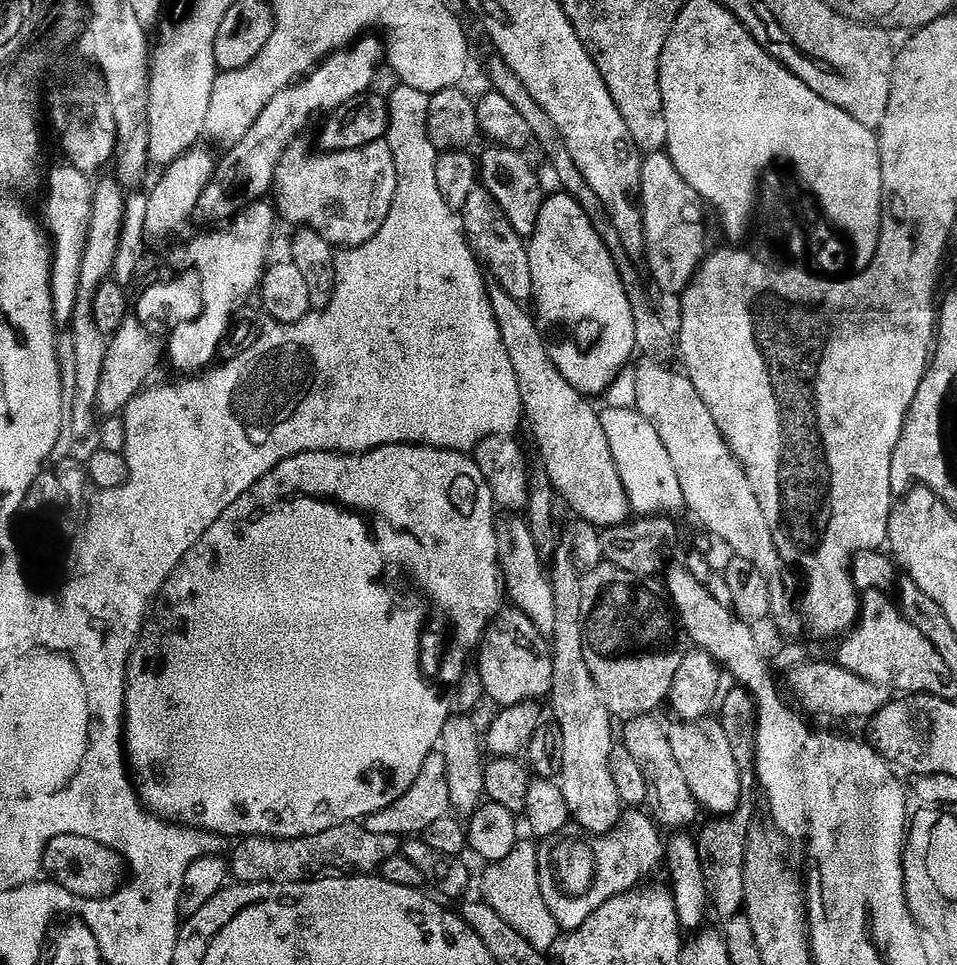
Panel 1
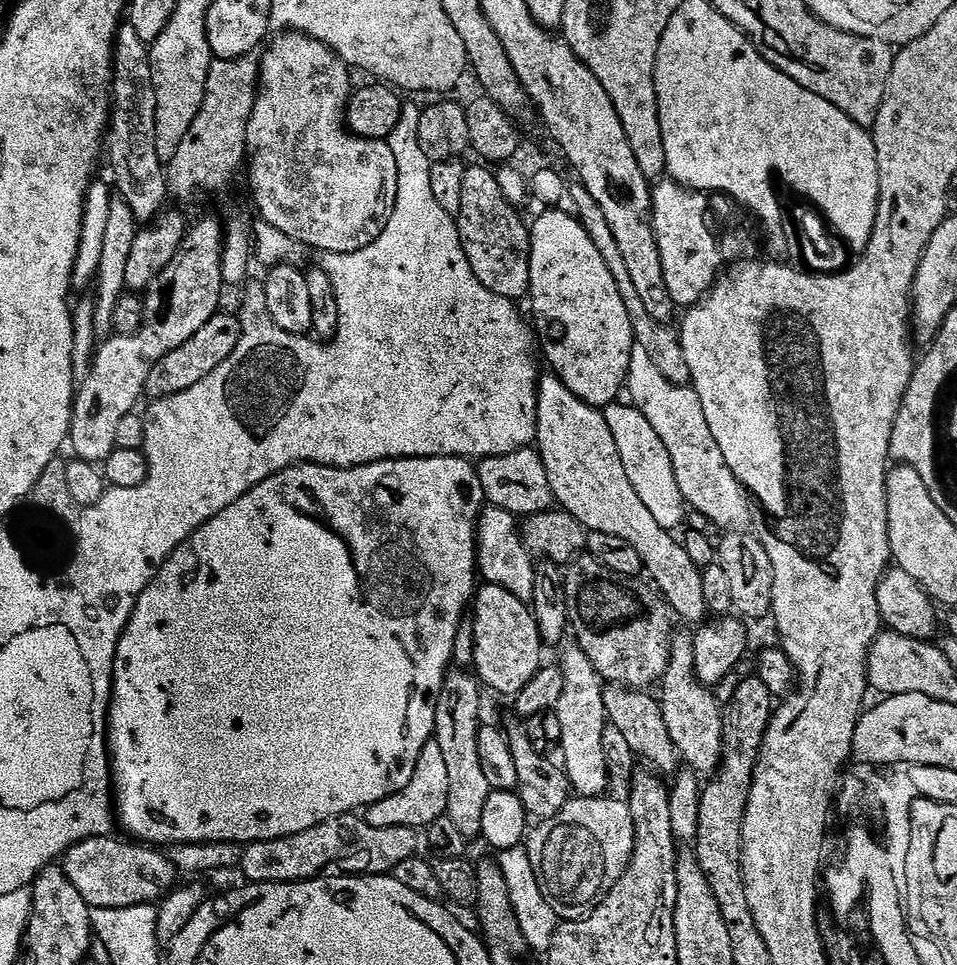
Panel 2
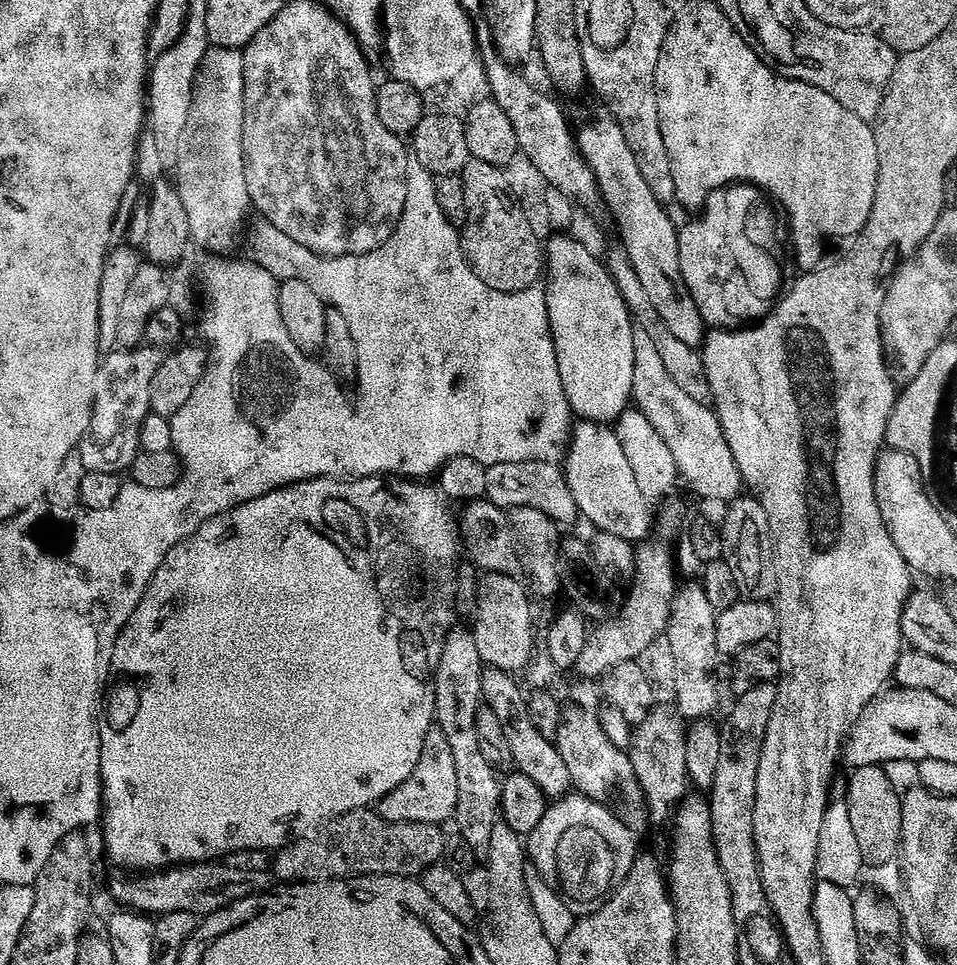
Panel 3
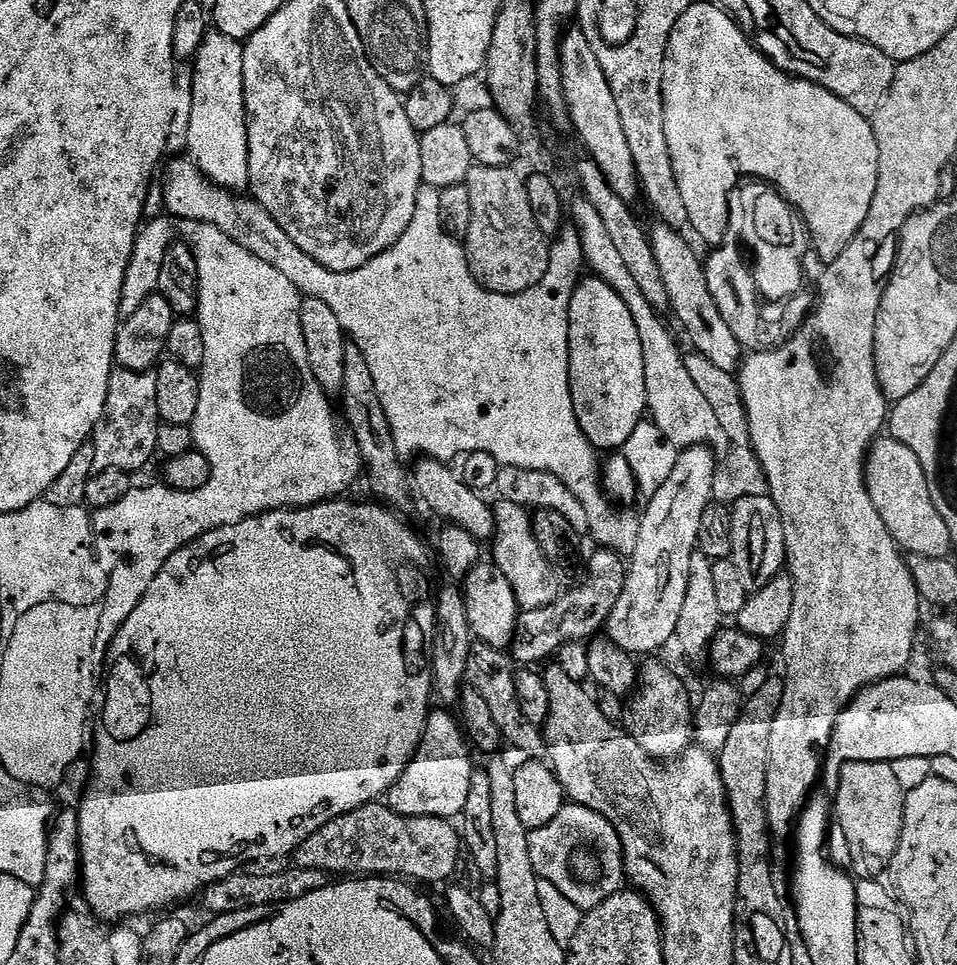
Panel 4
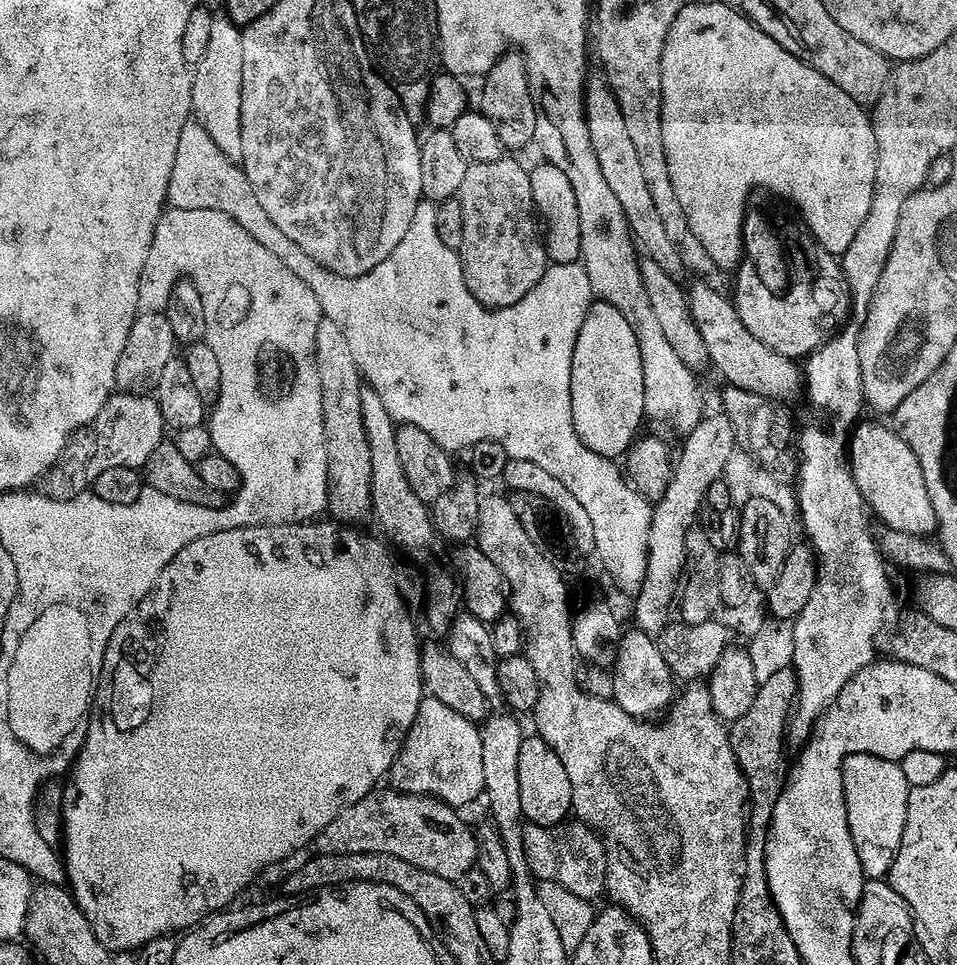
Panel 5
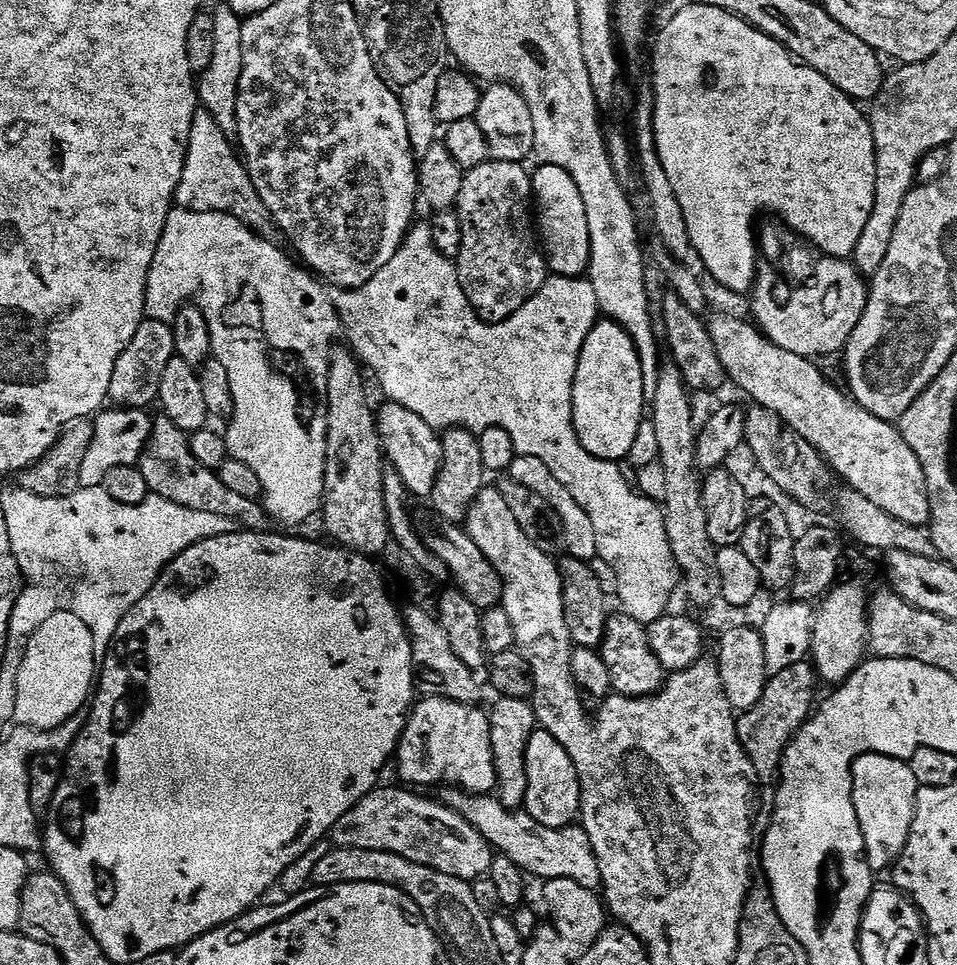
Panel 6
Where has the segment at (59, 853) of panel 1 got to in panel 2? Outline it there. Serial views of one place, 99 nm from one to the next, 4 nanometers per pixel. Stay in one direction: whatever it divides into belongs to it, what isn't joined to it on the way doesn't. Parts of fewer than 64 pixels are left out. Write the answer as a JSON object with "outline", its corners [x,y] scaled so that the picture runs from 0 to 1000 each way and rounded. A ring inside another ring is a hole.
{"outline":[[[120,865],[103,866],[88,870],[72,879],[65,888],[65,898],[73,918],[86,926],[86,931],[92,936],[93,942],[98,941],[135,941],[136,939],[148,939],[149,937],[162,938],[171,933],[172,928],[185,919],[186,901],[175,886],[166,887],[166,882],[155,877],[147,877],[133,869],[121,870]]]}

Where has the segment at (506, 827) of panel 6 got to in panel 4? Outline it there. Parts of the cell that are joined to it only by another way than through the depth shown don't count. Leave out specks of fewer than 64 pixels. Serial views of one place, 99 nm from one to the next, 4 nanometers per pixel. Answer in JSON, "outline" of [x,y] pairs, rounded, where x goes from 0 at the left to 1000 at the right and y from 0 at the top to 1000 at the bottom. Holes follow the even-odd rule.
{"outline":[[[595,832],[569,858],[553,861],[552,880],[561,909],[581,918],[609,943],[633,935],[653,915],[652,878],[642,856],[607,833]]]}

